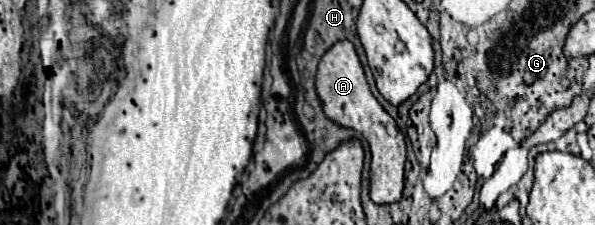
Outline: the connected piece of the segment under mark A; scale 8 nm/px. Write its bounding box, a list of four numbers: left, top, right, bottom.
[315,41,405,203]

